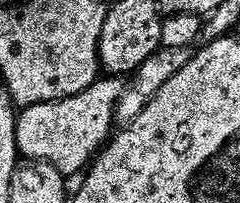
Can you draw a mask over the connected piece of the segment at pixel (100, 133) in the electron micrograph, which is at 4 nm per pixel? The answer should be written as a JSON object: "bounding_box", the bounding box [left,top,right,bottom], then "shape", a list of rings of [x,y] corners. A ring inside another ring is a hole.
{"bounding_box":[16,79,122,175],"shape":[[[98,79],[86,91],[82,91],[70,99],[27,106],[16,119],[16,145],[20,148],[21,158],[28,161],[45,161],[65,175],[80,172],[83,174],[89,168],[93,158],[103,150],[109,140],[108,131],[111,128],[113,130],[116,120],[116,104],[120,101],[122,88],[121,82],[116,81],[119,80]]]}

